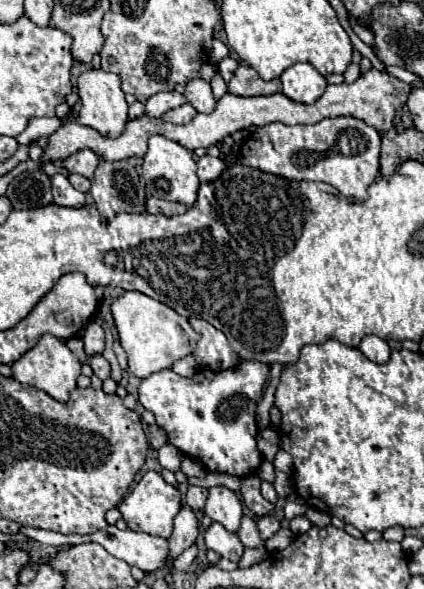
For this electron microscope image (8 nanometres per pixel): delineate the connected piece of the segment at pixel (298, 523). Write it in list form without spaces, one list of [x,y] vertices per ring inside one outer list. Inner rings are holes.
[[[304,515],[297,516],[290,521],[290,529],[296,535],[306,533],[311,527],[311,522]]]

